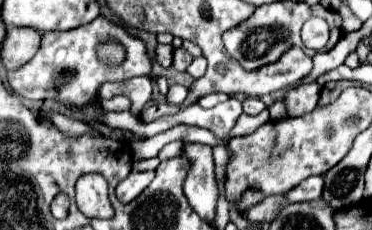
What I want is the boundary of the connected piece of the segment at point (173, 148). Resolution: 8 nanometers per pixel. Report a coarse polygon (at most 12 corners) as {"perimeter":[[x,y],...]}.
{"perimeter":[[184,141],[168,143],[159,152],[159,159],[167,161],[181,155]]}

